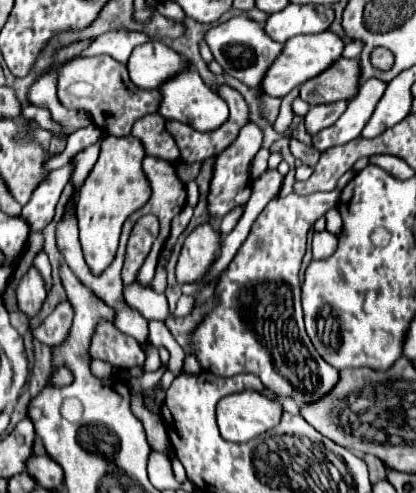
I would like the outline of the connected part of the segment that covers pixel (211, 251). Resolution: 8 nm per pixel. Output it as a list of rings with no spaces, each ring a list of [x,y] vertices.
[[[200,224],[186,238],[178,264],[176,280],[178,284],[192,284],[206,276],[210,266],[216,260],[216,254],[222,246],[222,234],[212,224]]]

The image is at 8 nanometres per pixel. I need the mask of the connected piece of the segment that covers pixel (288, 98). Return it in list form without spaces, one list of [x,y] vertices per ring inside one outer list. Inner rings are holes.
[[[299,87],[294,88],[290,94],[286,95],[282,99],[282,103],[280,106],[279,114],[277,119],[274,122],[274,129],[278,133],[284,133],[289,125],[291,124],[293,117],[294,117],[294,112],[292,109],[292,103],[295,98],[299,96]]]

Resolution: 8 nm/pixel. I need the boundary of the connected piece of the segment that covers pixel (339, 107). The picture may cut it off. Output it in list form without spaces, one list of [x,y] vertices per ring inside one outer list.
[[[338,102],[338,104],[328,104],[328,106],[312,106],[310,112],[304,118],[304,128],[310,136],[318,134],[322,128],[332,126],[340,114],[346,110],[346,102]]]

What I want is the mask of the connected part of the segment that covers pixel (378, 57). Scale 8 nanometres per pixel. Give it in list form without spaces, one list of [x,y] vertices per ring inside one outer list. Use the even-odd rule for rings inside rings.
[[[376,48],[372,60],[374,60],[376,68],[386,71],[393,66],[394,55],[391,52],[386,52],[386,48]]]

